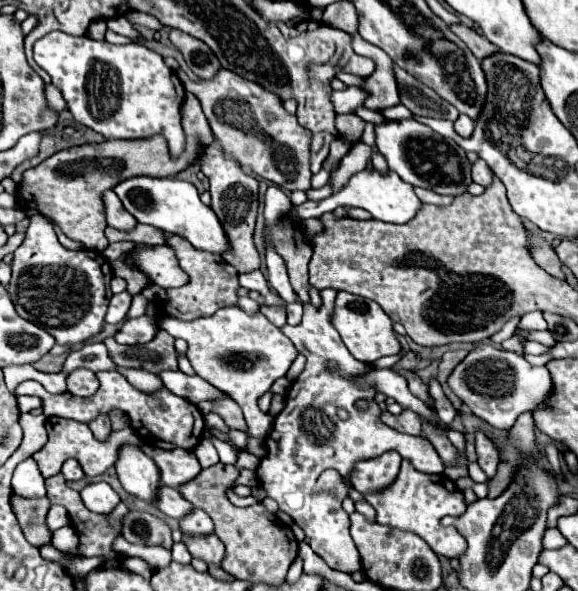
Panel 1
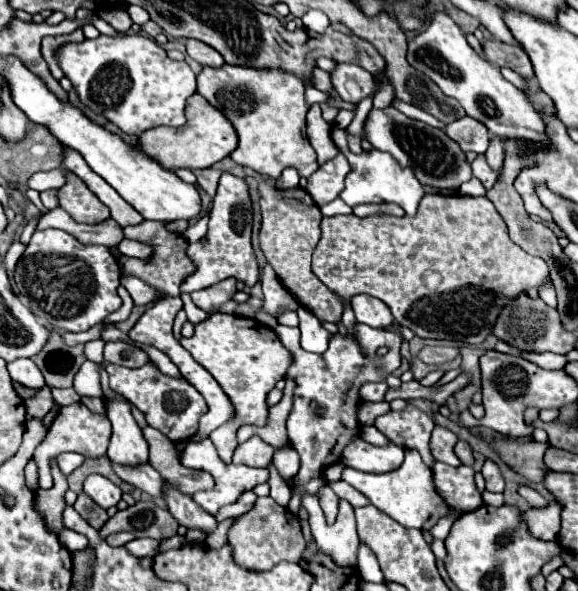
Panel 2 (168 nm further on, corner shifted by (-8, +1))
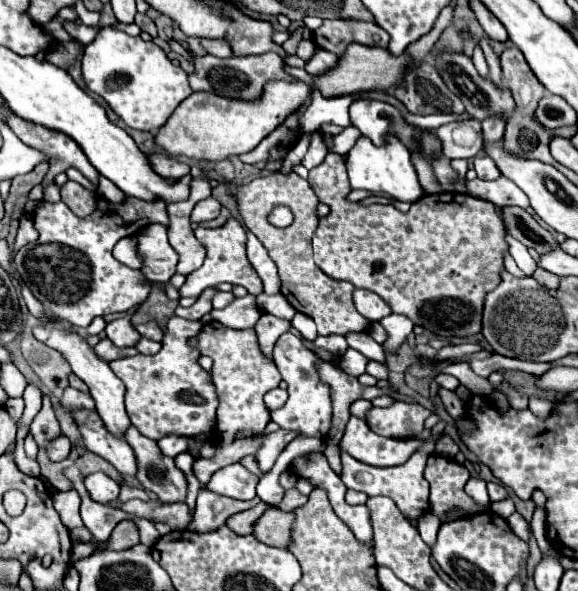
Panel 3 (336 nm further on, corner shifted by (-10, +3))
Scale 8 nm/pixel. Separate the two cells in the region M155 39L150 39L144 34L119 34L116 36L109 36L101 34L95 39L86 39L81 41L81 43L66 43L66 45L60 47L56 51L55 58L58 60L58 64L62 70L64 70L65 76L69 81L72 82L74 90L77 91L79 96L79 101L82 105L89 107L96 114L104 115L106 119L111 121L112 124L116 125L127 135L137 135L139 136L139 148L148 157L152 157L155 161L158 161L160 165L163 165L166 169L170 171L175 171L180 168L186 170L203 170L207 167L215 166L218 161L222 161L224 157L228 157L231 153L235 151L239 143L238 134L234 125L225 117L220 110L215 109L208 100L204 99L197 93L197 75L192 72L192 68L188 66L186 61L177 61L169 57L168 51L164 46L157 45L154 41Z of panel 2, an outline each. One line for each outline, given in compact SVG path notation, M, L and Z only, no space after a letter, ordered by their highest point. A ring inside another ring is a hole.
M141 33L116 36L101 34L95 39L84 38L81 43L66 43L56 51L55 58L66 78L72 82L82 105L96 114L104 115L127 135L140 136L153 127L182 127L187 122L185 103L197 92L197 75L188 63L171 59L166 48L157 45L154 40Z
M194 93L185 103L187 122L182 127L153 127L139 136L139 148L170 171L180 168L203 170L215 166L218 161L235 151L239 143L234 125L208 100Z

